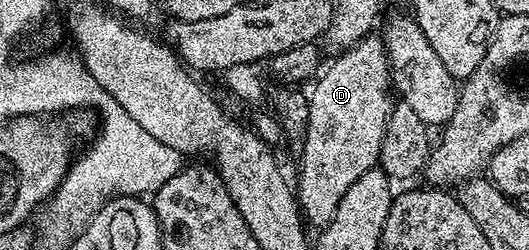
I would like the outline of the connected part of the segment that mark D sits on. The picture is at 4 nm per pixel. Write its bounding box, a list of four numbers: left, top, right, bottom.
[294,37,394,228]

